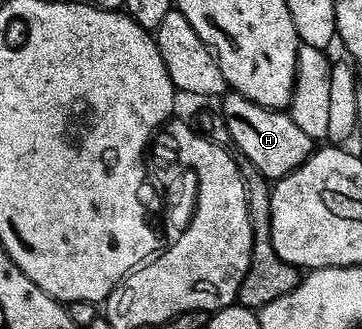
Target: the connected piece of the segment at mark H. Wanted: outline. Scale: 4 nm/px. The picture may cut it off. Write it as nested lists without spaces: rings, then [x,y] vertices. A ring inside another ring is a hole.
[[[226,94],[221,97],[220,113],[226,124],[225,135],[234,139],[234,148],[248,154],[252,162],[267,181],[279,180],[296,170],[316,150],[316,141],[308,138],[300,126],[290,117],[289,111],[265,108],[254,104],[248,98],[237,94]]]

